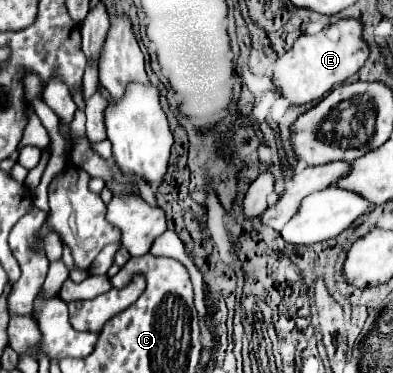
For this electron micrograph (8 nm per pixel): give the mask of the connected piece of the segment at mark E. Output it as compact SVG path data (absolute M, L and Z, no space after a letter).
M349 17L339 19L317 35L301 35L295 45L283 57L279 57L273 71L273 81L279 87L281 97L287 97L295 105L313 103L353 77L365 65L371 51L369 43L363 37L363 29L365 25L361 19Z

